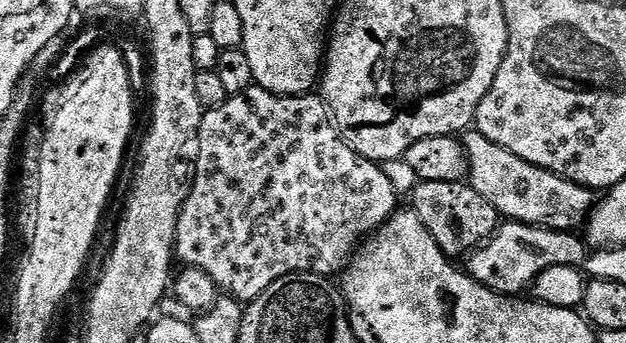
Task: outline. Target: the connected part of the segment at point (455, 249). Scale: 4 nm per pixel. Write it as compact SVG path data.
M451 181L418 182L411 192L411 210L417 214L419 221L427 225L427 233L435 237L439 249L450 257L468 256L478 247L488 243L497 232L499 216L491 201L479 197L468 182L452 183Z

